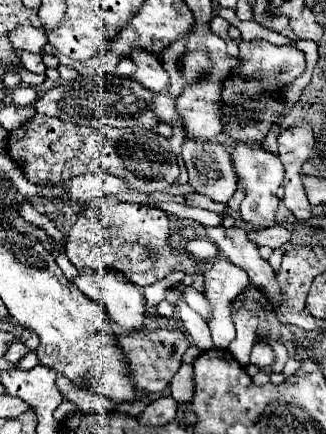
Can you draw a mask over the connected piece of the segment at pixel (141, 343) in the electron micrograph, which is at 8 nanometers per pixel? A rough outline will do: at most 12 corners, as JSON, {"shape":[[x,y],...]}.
{"shape":[[181,330],[115,334],[129,378],[163,392],[191,346]]}

